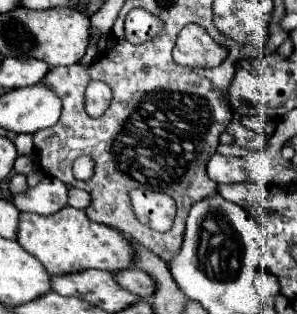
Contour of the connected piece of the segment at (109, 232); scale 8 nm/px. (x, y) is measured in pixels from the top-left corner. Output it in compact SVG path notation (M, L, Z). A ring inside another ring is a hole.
M72 206L58 210L54 216L34 216L22 212L18 242L34 258L38 258L50 274L72 274L90 268L120 272L132 266L136 254L130 240L122 232L90 222L84 210Z

